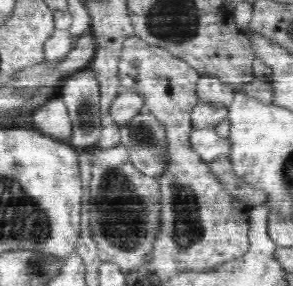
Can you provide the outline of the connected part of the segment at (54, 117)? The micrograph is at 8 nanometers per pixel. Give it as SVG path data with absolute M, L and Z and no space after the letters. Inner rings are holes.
M57 93L33 114L31 125L58 139L70 140L73 137L71 121L65 100Z

